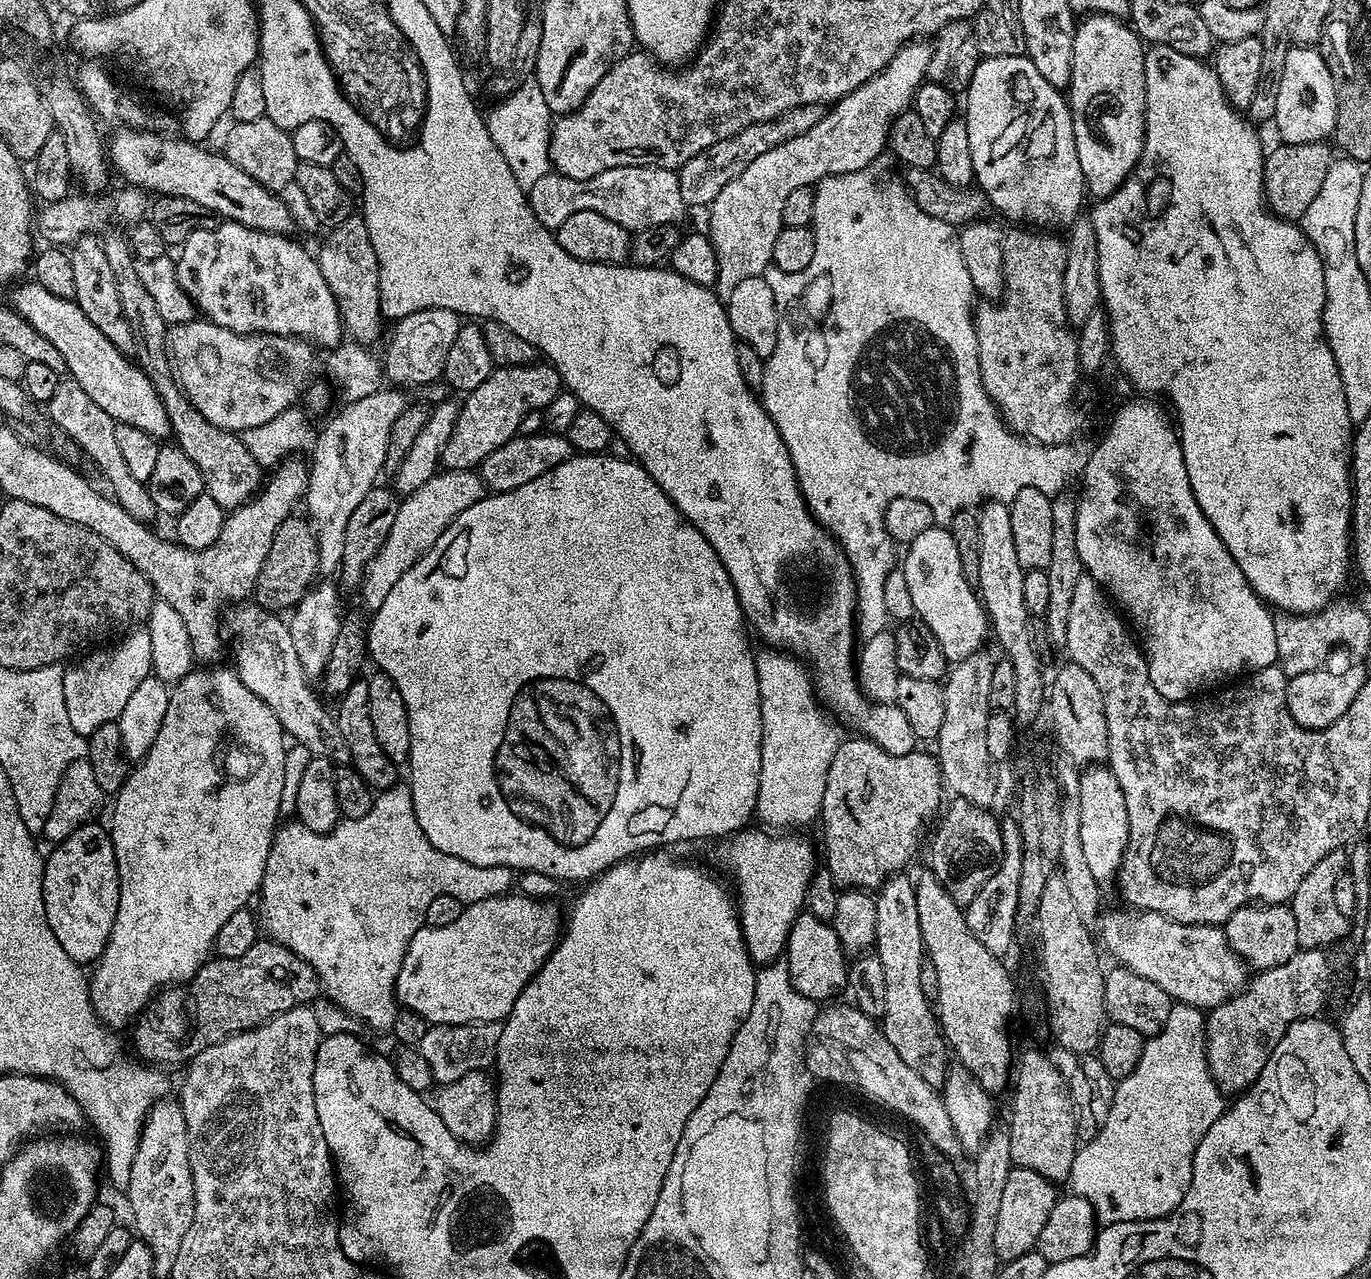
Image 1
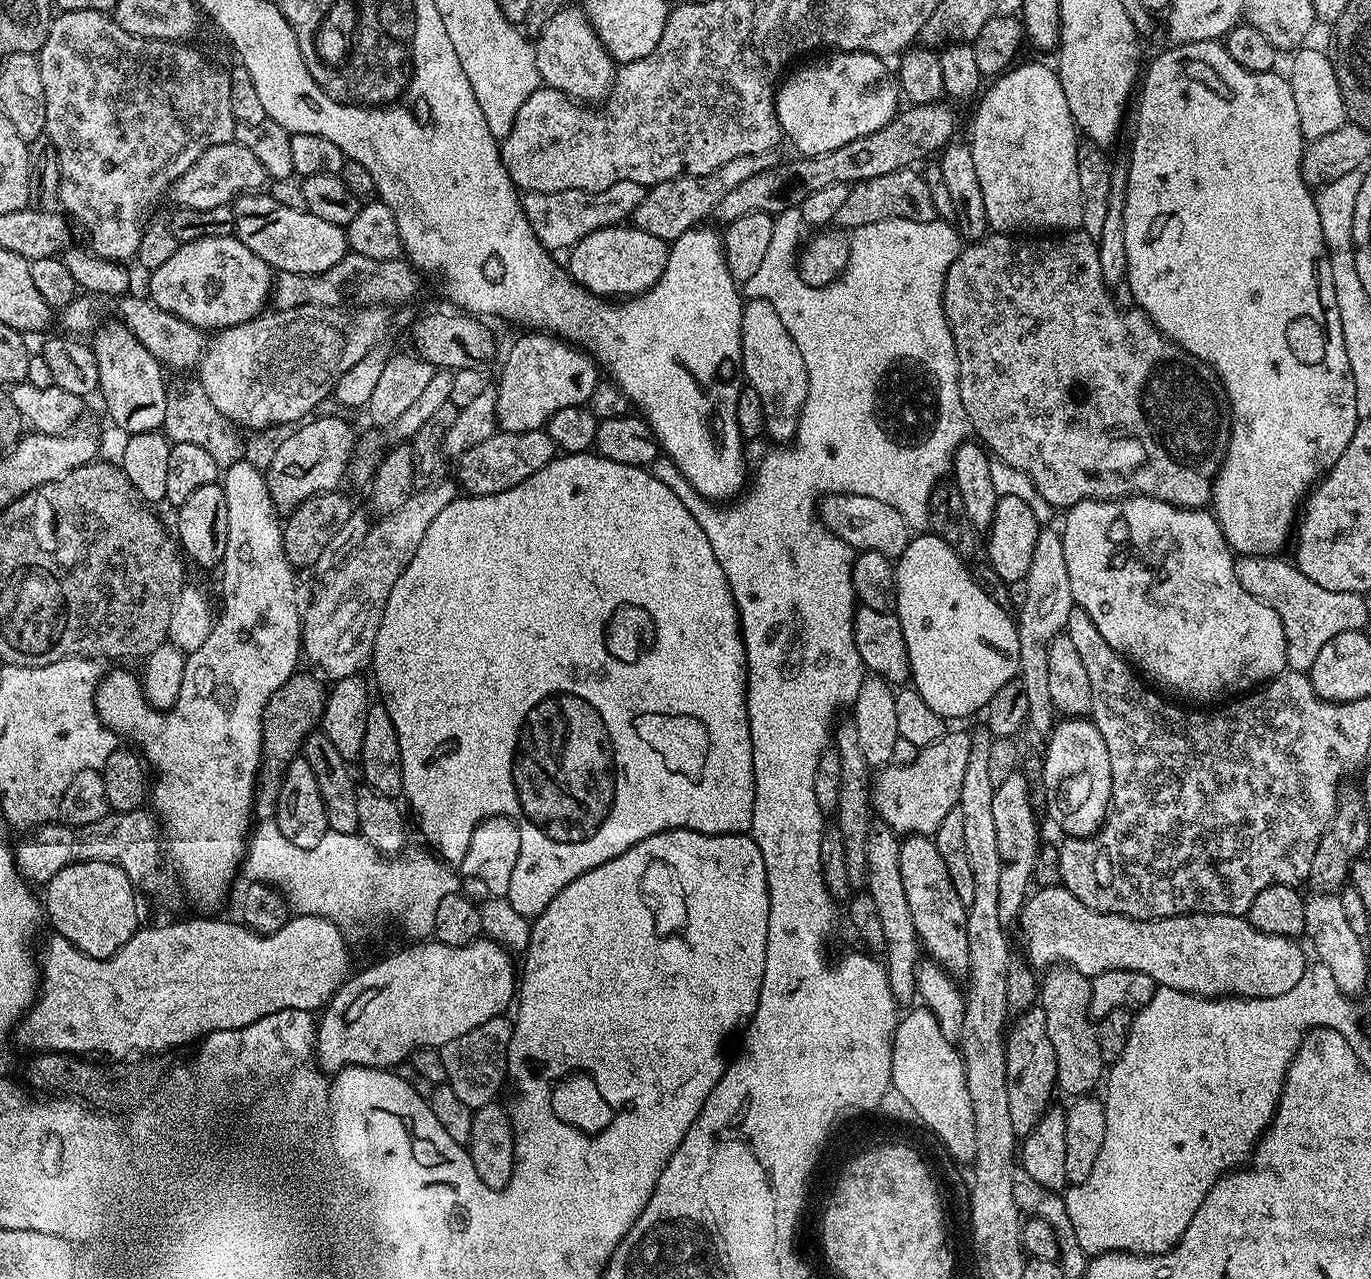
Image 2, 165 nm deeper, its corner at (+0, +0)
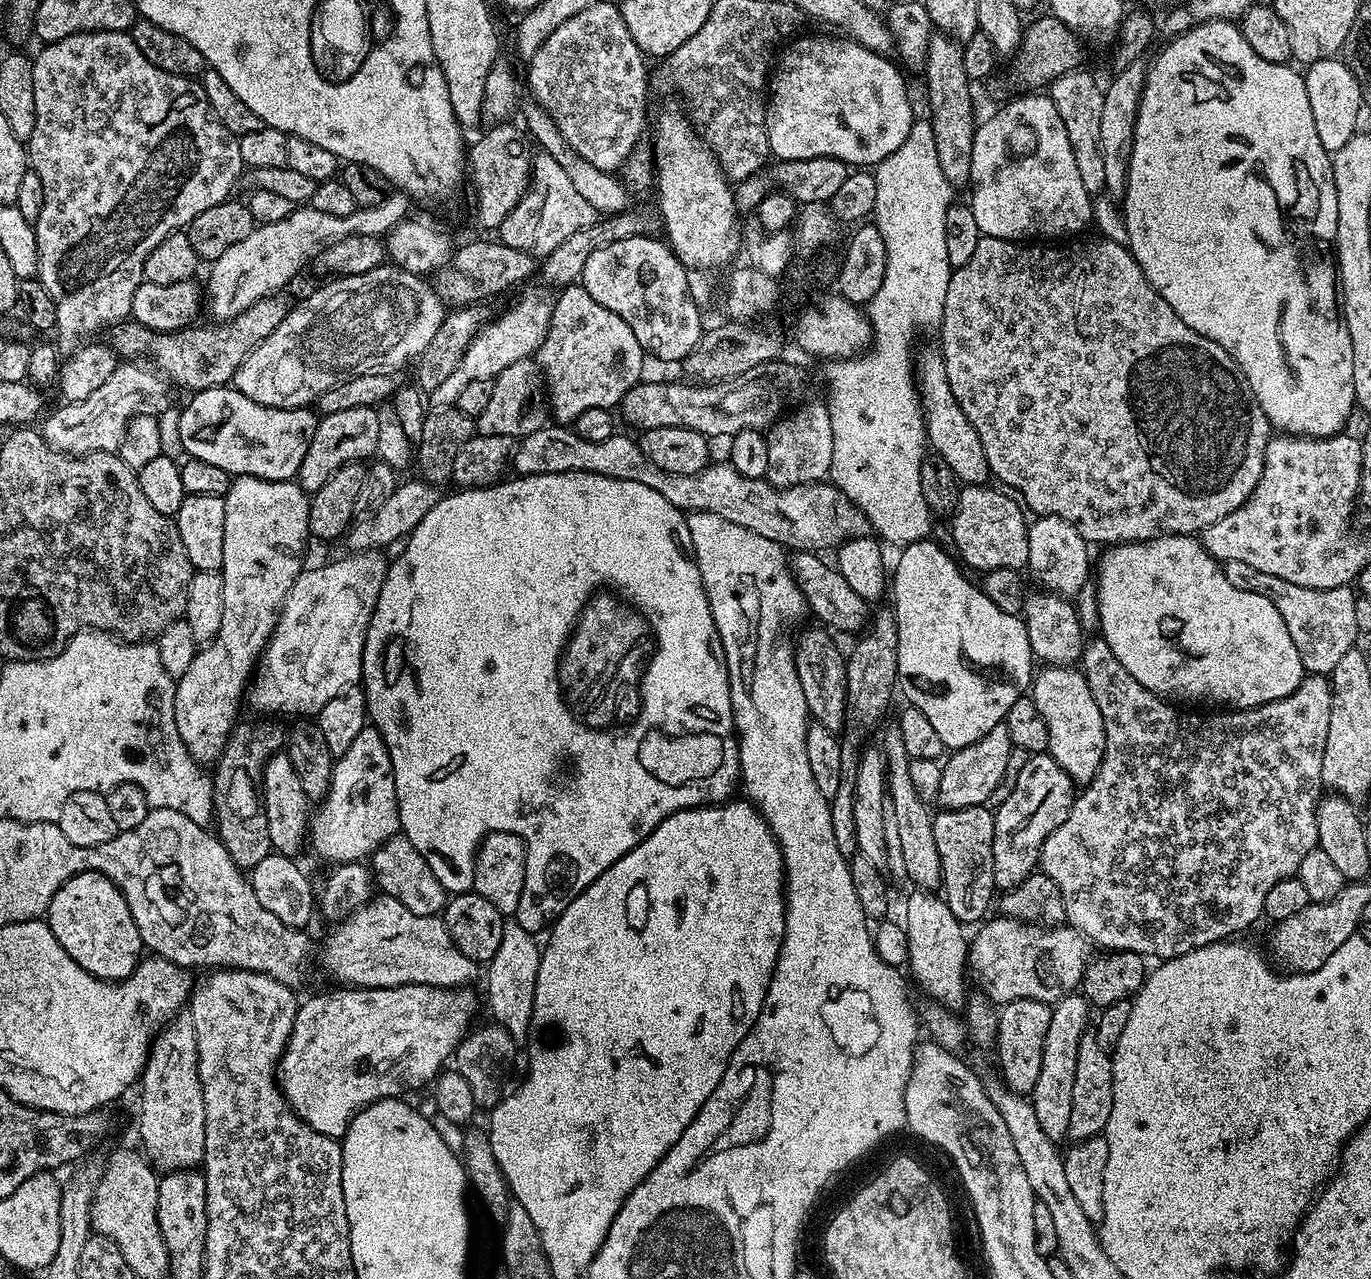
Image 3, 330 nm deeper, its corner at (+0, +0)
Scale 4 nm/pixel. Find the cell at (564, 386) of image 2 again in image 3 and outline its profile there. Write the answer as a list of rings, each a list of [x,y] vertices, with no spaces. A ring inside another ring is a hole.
[[[579,283],[569,284],[559,295],[560,297],[555,297],[552,306],[552,317],[550,318],[548,333],[543,342],[541,342],[534,359],[536,363],[540,365],[540,371],[544,377],[548,407],[551,415],[554,417],[555,423],[561,426],[568,426],[576,421],[584,410],[593,409],[595,407],[607,408],[609,410],[615,409],[617,405],[619,405],[621,398],[623,398],[635,384],[641,383],[642,377],[645,375],[643,372],[646,353],[642,350],[642,346],[638,346],[638,338],[634,338],[634,330],[630,330],[630,326],[626,322],[622,322],[622,318],[618,318],[618,314],[614,314],[614,310],[606,310],[606,306],[598,306],[598,302],[594,302],[594,298],[590,298],[590,294],[586,294],[586,290]]]

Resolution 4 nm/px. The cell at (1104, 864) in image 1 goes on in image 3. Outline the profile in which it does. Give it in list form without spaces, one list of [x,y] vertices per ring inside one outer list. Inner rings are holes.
[[[1076,666],[1041,667],[1033,675],[1030,695],[1034,706],[1038,706],[1038,714],[1042,714],[1042,722],[1046,722],[1048,755],[1055,758],[1058,766],[1062,766],[1062,770],[1066,770],[1068,777],[1077,785],[1090,783],[1098,774],[1104,757],[1106,730],[1102,710],[1098,710],[1098,702],[1094,702],[1094,694],[1090,694],[1083,671]]]

